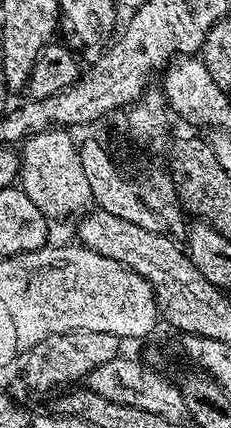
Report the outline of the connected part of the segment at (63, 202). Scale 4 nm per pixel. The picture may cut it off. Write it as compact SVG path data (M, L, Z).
M45 128L31 133L20 148L19 187L48 220L80 216L93 205L89 181L80 165L79 147L66 132L62 128Z

